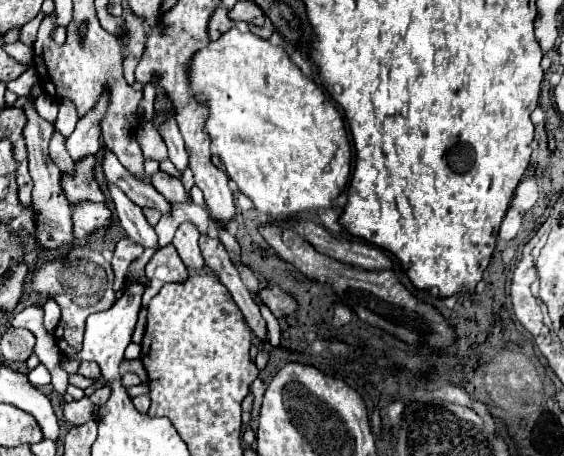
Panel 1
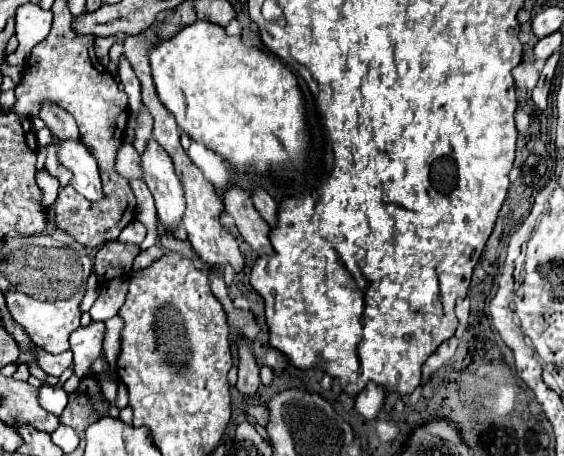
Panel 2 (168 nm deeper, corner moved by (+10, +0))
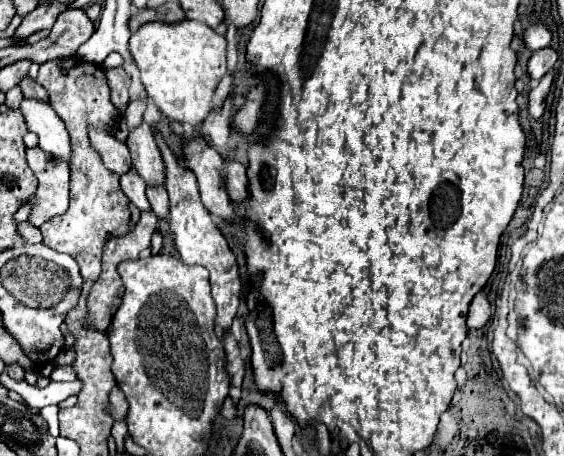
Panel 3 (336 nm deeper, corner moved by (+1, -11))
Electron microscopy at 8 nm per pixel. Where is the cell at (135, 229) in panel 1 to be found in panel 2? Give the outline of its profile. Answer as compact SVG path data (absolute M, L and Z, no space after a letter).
M48 127L36 131L36 141L40 147L44 145L56 145L58 147L58 161L64 165L68 171L72 171L72 187L86 199L100 199L100 173L96 169L96 161L92 161L92 155L88 149L84 149L82 143L58 137L54 131Z

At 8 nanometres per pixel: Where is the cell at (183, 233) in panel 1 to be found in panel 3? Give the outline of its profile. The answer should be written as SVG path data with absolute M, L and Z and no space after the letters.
M145 122L135 132L129 132L127 144L131 150L133 166L137 168L137 174L145 180L145 184L151 188L165 186L165 164L155 144L153 128Z

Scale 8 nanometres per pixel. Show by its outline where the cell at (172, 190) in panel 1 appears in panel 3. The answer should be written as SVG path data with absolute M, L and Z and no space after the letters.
M91 130L89 132L89 138L91 138L91 144L93 148L101 154L105 166L119 174L121 172L129 172L131 168L131 156L129 156L129 146L125 142L119 142L115 136L103 132L103 130Z

